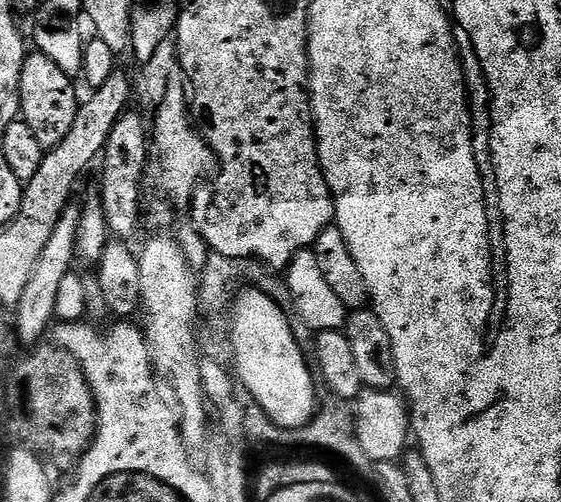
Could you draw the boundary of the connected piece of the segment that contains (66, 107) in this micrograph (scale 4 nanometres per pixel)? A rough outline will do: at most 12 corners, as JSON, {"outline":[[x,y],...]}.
{"outline":[[28,54],[22,122],[44,149],[61,145],[81,106],[72,76]]}

